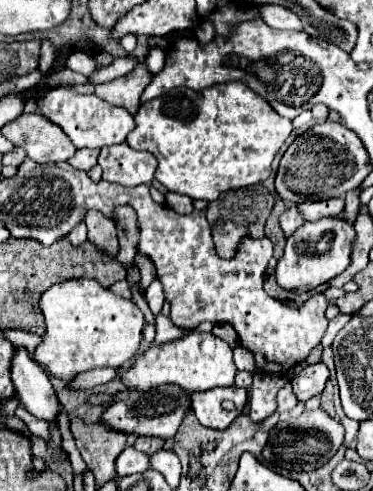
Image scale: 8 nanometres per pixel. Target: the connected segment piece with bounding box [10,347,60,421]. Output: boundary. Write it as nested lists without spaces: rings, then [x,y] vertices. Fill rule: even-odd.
[[[16,347],[10,367],[11,379],[20,403],[32,415],[54,421],[60,413],[60,401],[48,375],[32,360],[24,347]]]

